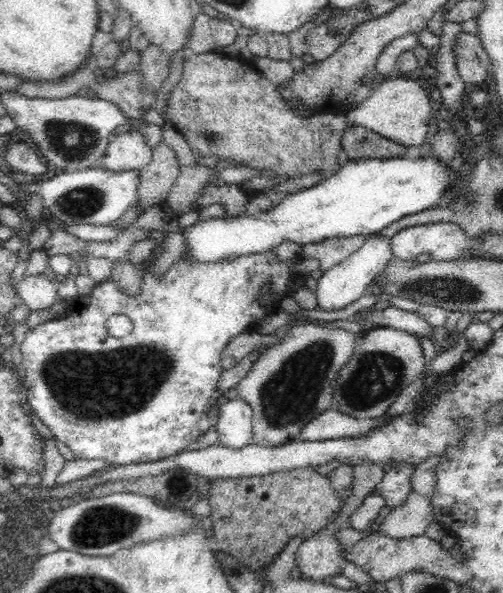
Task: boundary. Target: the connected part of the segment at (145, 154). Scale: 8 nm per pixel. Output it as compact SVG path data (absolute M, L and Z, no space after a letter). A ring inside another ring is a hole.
M126 132L110 138L104 156L94 167L110 173L140 170L151 161L152 155L153 151L139 132Z

